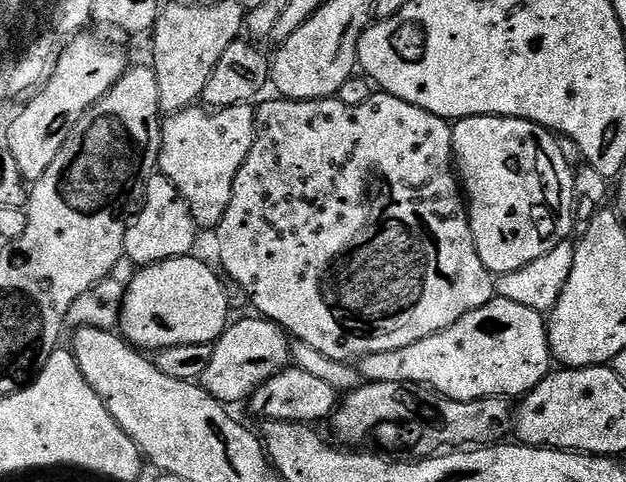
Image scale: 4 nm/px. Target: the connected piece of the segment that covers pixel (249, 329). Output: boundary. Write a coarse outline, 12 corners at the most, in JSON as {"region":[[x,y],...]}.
{"region":[[261,316],[231,321],[200,385],[245,403],[292,362],[288,335]]}

